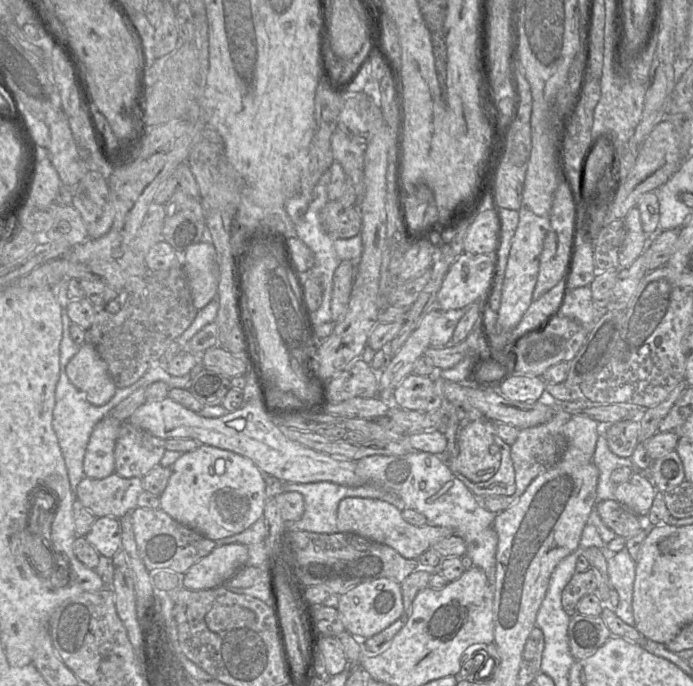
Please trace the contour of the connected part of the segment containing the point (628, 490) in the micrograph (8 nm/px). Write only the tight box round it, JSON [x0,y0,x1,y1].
[614,473,657,517]

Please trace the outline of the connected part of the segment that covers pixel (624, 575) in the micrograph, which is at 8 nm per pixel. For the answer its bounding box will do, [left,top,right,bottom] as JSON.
[607,547,636,626]

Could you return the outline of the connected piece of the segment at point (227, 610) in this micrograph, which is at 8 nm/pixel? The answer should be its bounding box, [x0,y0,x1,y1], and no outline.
[205,605,255,632]

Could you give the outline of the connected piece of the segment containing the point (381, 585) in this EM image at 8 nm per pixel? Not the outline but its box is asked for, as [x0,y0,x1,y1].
[336,578,403,638]

